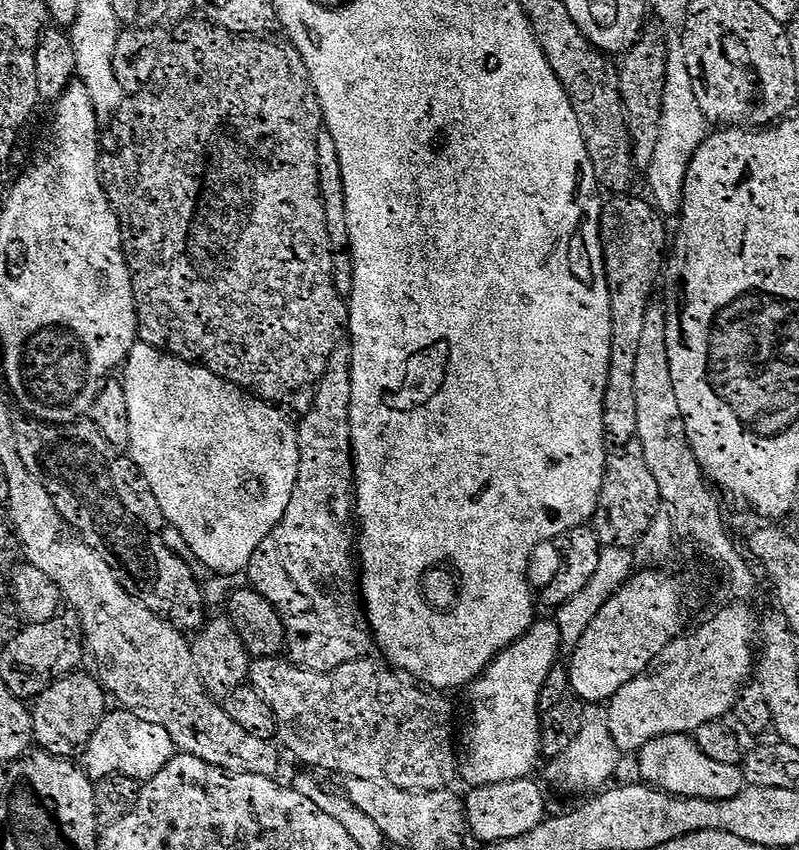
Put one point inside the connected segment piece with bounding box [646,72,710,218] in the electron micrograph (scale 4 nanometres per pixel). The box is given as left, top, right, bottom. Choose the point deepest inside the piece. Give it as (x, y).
(682, 129)

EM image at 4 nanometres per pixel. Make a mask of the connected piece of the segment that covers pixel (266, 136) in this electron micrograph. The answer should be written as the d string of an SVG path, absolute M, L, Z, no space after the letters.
M184 20L170 32L170 39L150 82L142 86L142 90L125 95L122 106L102 136L100 180L112 209L120 219L124 257L132 275L138 336L143 343L161 348L163 352L191 364L200 364L281 410L303 414L315 401L316 388L326 374L328 360L341 347L343 340L345 343L348 326L348 305L345 297L338 294L332 277L333 251L318 182L318 134L322 131L320 103L295 48L271 44L268 38L237 36L211 22L203 23Z

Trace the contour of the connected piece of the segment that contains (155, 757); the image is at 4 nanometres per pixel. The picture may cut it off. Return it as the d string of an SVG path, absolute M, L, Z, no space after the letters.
M131 710L116 711L120 712L109 711L105 715L94 738L90 738L82 753L82 767L88 773L89 780L95 782L107 776L125 776L139 781L140 776L147 777L151 772L161 772L177 751L176 743L164 729L163 723Z

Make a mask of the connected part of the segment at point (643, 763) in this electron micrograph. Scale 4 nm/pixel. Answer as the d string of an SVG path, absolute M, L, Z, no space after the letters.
M691 735L654 738L640 748L638 759L640 759L639 779L648 787L669 792L672 796L725 800L734 798L746 787L740 764L714 762L714 758L706 758L706 754L698 750L696 741Z

